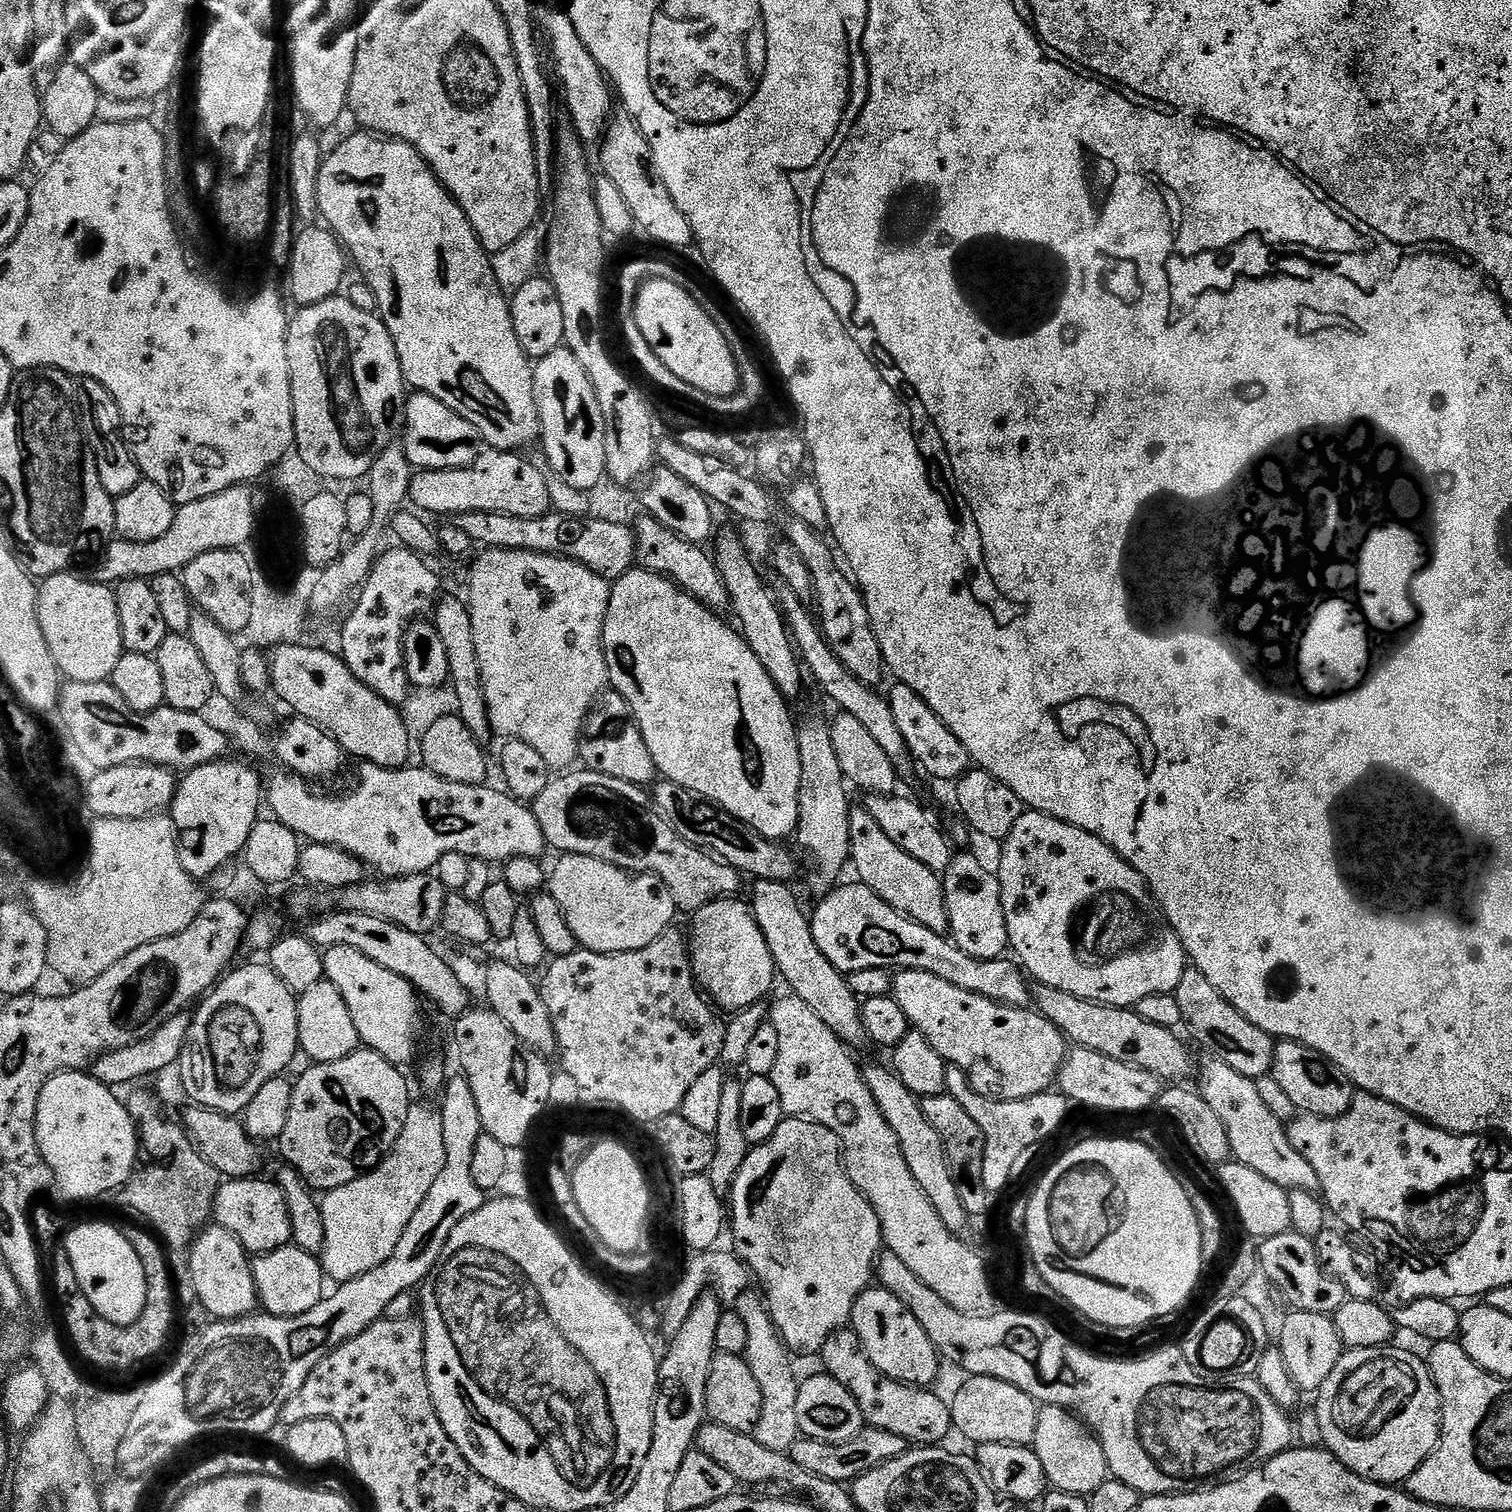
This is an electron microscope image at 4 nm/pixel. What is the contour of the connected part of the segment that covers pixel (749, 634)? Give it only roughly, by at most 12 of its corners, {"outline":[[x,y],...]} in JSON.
{"outline":[[734,533],[716,569],[735,623],[785,700],[806,672],[759,570]]}

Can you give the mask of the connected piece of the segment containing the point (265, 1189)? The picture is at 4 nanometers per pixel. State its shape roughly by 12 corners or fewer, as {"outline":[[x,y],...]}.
{"outline":[[225,1179],[215,1223],[245,1252],[287,1248],[283,1188],[271,1179]]}

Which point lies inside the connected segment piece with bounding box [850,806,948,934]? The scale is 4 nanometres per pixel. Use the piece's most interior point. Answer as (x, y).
(898, 878)

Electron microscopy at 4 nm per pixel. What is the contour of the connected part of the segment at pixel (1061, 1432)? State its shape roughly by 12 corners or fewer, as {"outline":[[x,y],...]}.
{"outline":[[1040,1408],[1031,1447],[1055,1491],[1088,1498],[1110,1479],[1079,1416]]}

